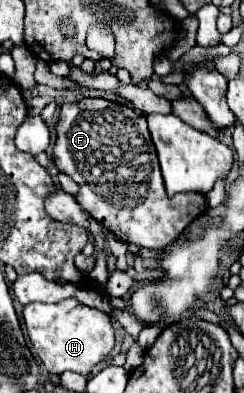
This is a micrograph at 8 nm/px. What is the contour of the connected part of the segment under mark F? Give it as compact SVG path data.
M89 97L77 103L65 103L61 107L61 115L57 121L57 143L53 149L55 167L69 175L79 183L79 193L75 195L77 203L101 221L105 227L113 231L113 235L129 245L145 247L145 249L161 249L175 241L185 227L189 227L201 213L205 213L205 195L197 197L197 193L181 193L173 199L167 197L155 145L151 141L151 133L147 129L145 115L135 113L131 107L101 99Z

